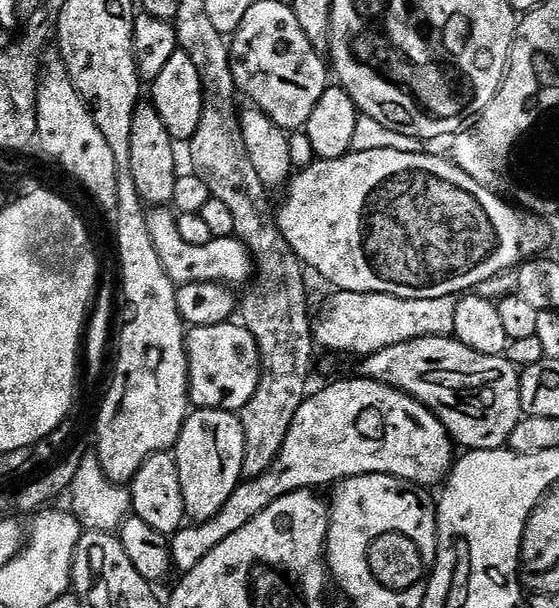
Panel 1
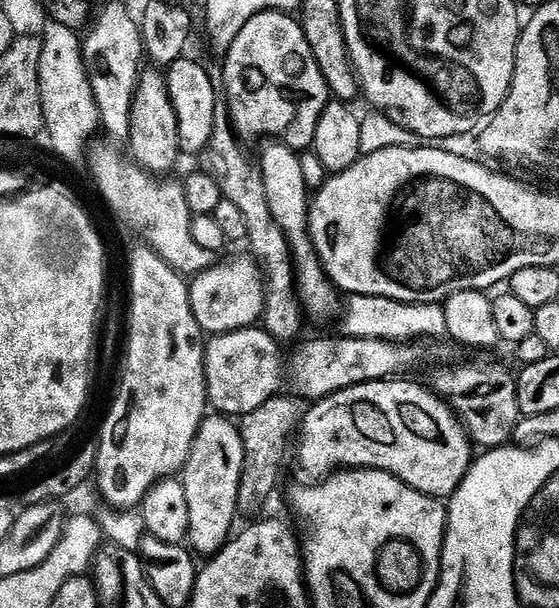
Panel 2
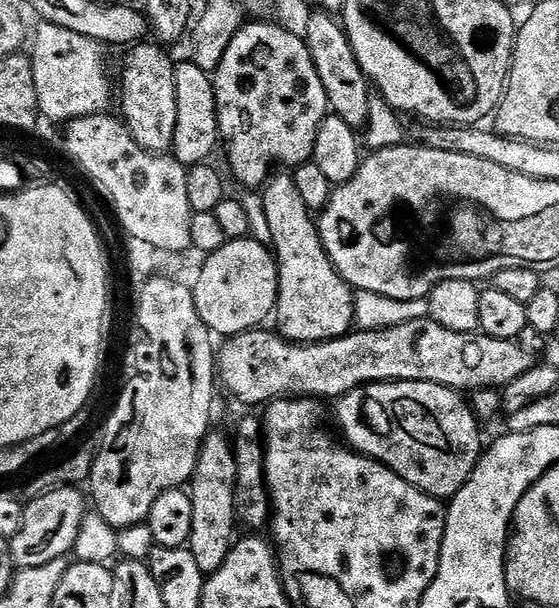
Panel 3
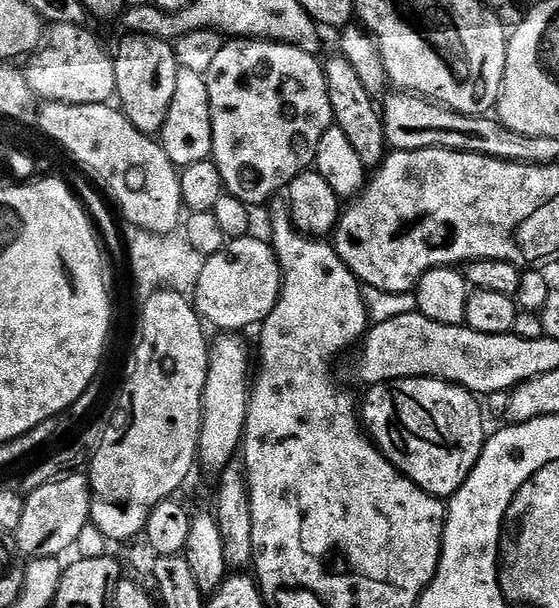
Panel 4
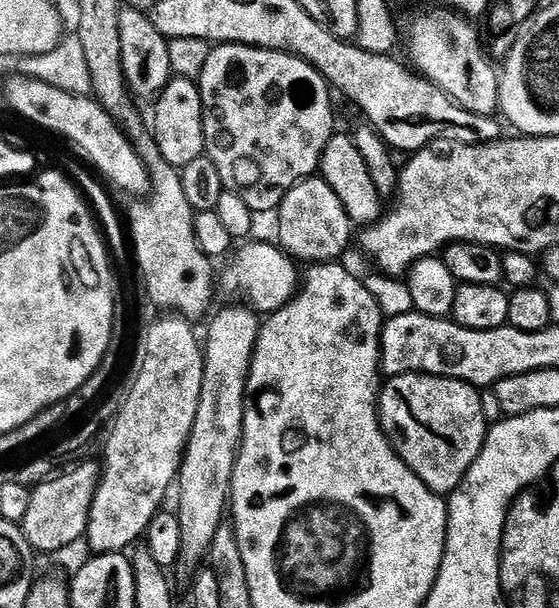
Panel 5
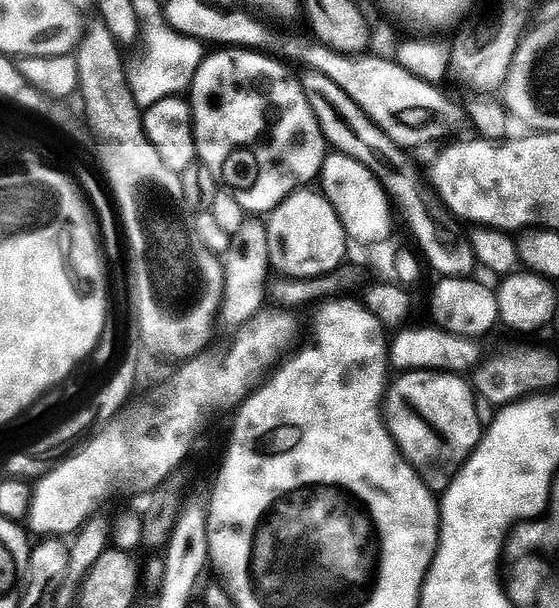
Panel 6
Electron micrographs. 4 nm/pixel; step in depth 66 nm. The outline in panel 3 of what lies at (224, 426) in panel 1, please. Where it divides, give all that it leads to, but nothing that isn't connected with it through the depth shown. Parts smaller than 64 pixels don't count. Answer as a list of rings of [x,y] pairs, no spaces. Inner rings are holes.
[[[216,430],[209,431],[200,447],[196,469],[190,481],[190,495],[194,506],[194,526],[190,526],[187,548],[198,562],[198,570],[205,574],[217,572],[226,562],[234,547],[232,535],[236,532],[238,509],[235,506],[235,454],[233,441]]]

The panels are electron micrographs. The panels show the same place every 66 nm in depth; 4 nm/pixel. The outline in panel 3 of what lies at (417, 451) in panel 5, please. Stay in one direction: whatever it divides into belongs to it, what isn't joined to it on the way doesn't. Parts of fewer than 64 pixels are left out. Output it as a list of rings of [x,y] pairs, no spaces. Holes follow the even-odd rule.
[[[415,378],[361,384],[359,388],[339,397],[336,420],[344,431],[343,439],[347,447],[352,451],[360,452],[363,456],[386,465],[389,470],[397,472],[406,482],[410,482],[428,496],[451,498],[460,492],[464,483],[471,478],[482,455],[481,421],[472,411],[471,403],[460,396],[463,395],[457,389]]]

